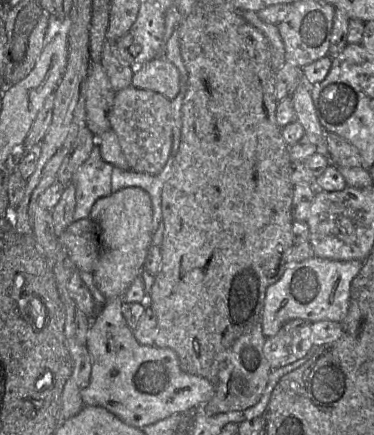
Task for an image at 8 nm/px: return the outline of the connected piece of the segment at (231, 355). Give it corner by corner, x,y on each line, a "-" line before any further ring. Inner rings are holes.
260,321
251,331
240,336
226,350
226,360
219,364
214,394
206,404
201,406
208,415
244,410
259,402
268,383
270,372
272,371
272,367
265,357
263,350
265,340
266,337
262,332

